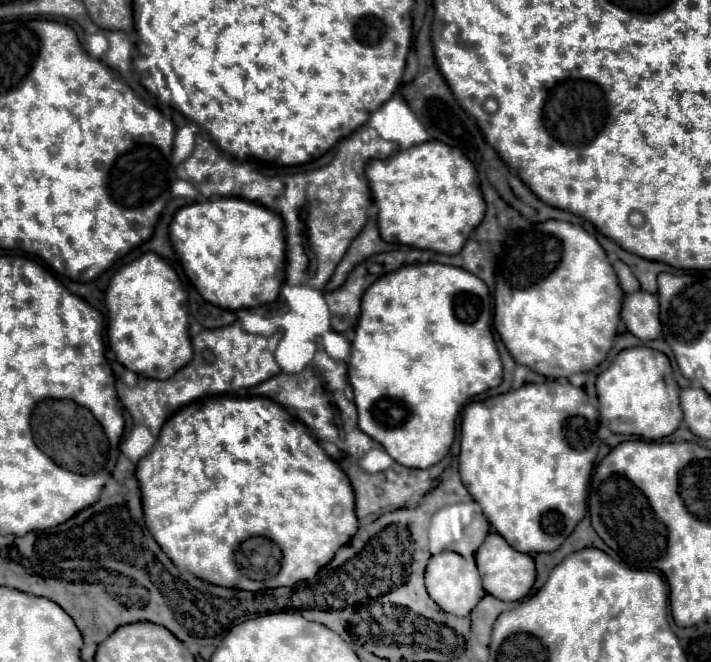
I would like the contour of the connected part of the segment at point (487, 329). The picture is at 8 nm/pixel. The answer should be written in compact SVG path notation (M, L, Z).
M442 263L402 265L400 271L376 279L362 299L348 379L354 389L360 429L382 443L396 463L416 469L440 463L450 451L456 419L466 401L498 387L502 381L502 361L492 335L492 305L486 283L466 269Z

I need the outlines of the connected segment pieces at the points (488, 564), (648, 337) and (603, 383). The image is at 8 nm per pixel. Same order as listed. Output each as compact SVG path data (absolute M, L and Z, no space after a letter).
M490 533L486 537L486 541L480 545L480 549L476 551L476 565L478 565L486 593L490 593L502 601L520 601L522 597L528 595L528 591L532 589L534 579L536 579L536 569L534 569L532 557L510 547L506 543L506 539L498 533Z
M636 291L636 293L632 293L632 297L630 297L630 293L624 297L622 321L624 321L626 329L642 341L652 341L652 339L660 337L662 325L660 325L658 313L660 313L658 299L652 293Z
M632 347L632 349L620 351L618 357L612 361L612 365L604 373L598 375L596 391L598 391L600 419L614 433L640 435L642 439L656 441L656 439L672 435L682 423L682 409L680 409L680 399L678 399L680 387L676 385L676 381L672 377L670 361L664 353L654 351L650 347Z

